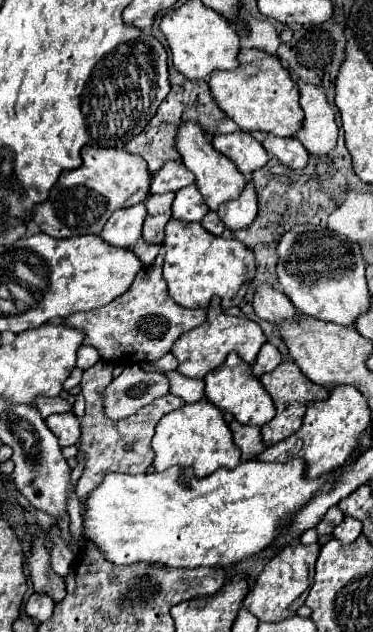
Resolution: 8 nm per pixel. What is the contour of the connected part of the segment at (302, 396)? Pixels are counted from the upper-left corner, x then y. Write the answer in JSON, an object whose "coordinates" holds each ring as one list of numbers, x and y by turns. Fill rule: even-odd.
{"coordinates":[[284,361,284,363,280,363,274,371,264,373,264,375,260,377,260,383,262,383,264,389,270,393,272,401,274,401,274,407,276,407,274,419,260,429,262,441,264,441,266,447,270,447,270,445,274,445,274,443,278,443,278,441,282,441,282,439,286,439,288,435,292,435,292,433,296,433,296,431,300,429,300,425,302,425,302,415,304,415,304,411,306,411,304,407,306,407,308,401,326,399,326,397,328,397,328,391,326,391,324,387,312,383,312,381,298,369,298,365,292,363,292,361]]}

